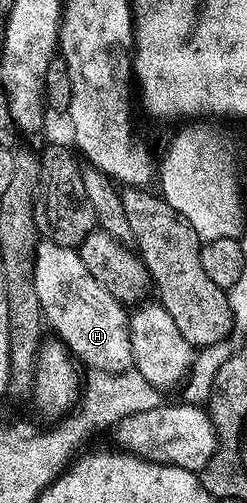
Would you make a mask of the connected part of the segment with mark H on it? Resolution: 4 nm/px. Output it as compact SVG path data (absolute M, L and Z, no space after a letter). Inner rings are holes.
M42 240L36 245L36 260L34 264L34 289L38 292L38 304L40 305L39 313L42 315L43 321L48 322L56 329L55 334L67 347L69 351L81 363L82 361L88 365L88 368L92 370L107 370L109 372L119 372L121 370L127 370L132 366L132 340L131 334L128 331L128 319L130 317L129 311L116 299L116 297L110 292L106 292L106 288L102 284L98 284L98 280L94 280L94 276L90 276L90 268L86 268L86 264L82 264L79 253L71 246L60 246L57 242L51 240Z

